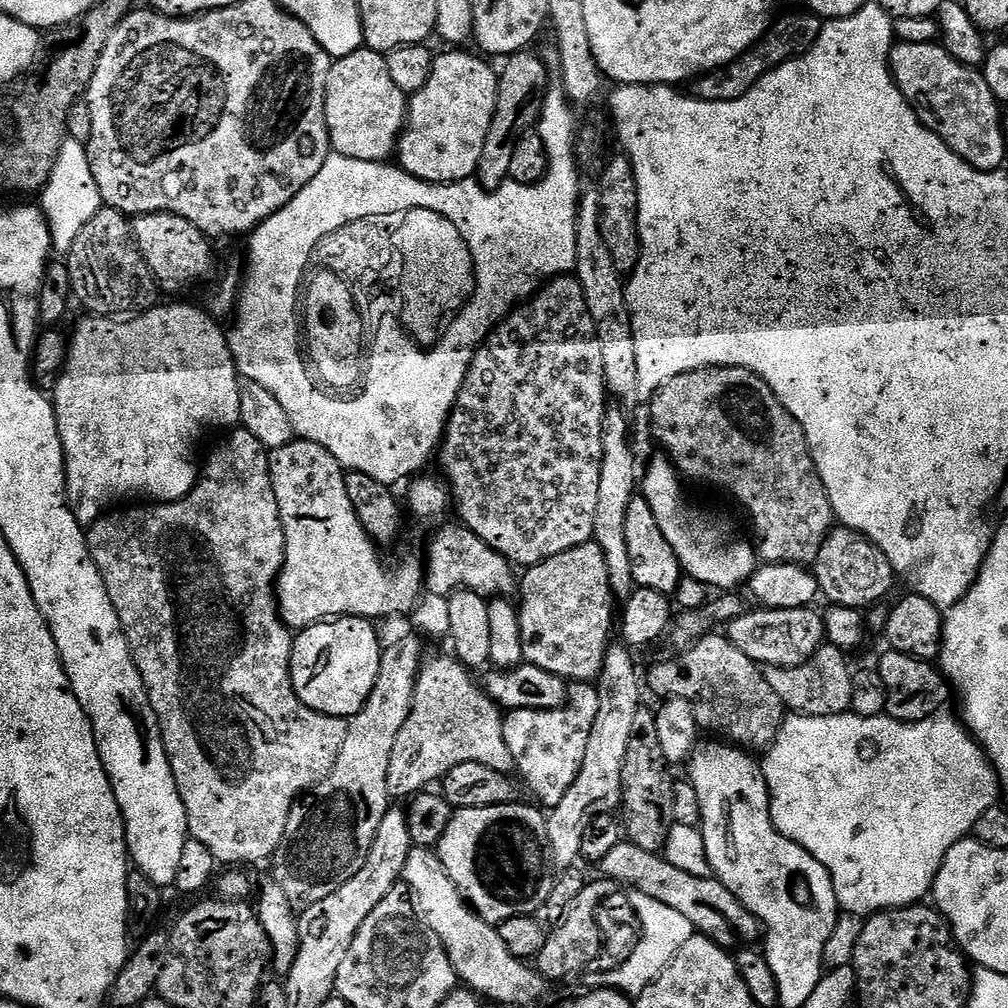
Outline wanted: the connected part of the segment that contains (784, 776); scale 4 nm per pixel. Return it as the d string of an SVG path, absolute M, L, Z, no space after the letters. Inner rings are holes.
M849 710L837 716L797 716L785 715L784 725L778 730L774 742L762 756L764 777L768 783L770 794L770 810L772 821L777 830L786 838L790 838L798 846L802 846L822 866L826 868L832 879L836 900L845 913L867 917L873 912L886 912L890 908L907 908L909 904L923 901L932 891L932 884L936 881L938 870L952 847L971 833L974 822L986 814L986 810L997 807L996 800L1002 795L1000 778L988 759L987 752L981 748L976 737L968 731L959 719L956 720L941 710L925 720L913 724L903 724L900 720L893 720L887 714L876 717L860 717Z

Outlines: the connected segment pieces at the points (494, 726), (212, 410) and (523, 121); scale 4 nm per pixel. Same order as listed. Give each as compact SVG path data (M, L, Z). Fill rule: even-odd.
M451 655L436 656L425 663L416 678L416 689L412 699L412 709L394 742L394 754L390 758L388 771L388 795L411 798L418 792L423 792L438 780L436 768L447 770L462 762L478 762L482 766L490 766L505 774L516 772L516 763L506 750L504 741L504 716L495 700L488 697L479 683L472 681L473 673Z
M172 304L169 308L157 306L147 309L139 314L133 315L131 318L109 318L107 316L89 315L88 320L84 320L76 328L76 333L71 334L70 343L67 345L67 360L65 360L63 368L60 370L59 376L54 385L54 391L51 393L50 399L52 408L56 412L56 421L58 422L58 434L62 438L62 450L64 451L64 490L68 498L68 508L74 514L74 518L81 526L90 526L93 522L100 519L113 507L115 500L124 500L127 496L145 496L145 501L148 502L167 502L169 500L181 500L186 494L190 494L190 490L198 479L198 460L196 464L196 443L200 440L200 435L207 428L224 428L223 430L232 430L240 424L240 386L242 383L241 377L236 371L236 363L232 357L232 350L228 347L228 338L225 329L220 329L215 319L207 311L204 312L200 308L195 308L192 304Z
M525 50L516 52L513 56L507 57L503 61L504 65L499 65L496 81L498 82L498 94L496 95L496 105L494 106L494 118L490 118L490 131L486 133L486 143L482 145L482 158L478 158L475 179L480 181L480 185L488 192L493 192L496 188L501 188L503 184L509 183L508 171L510 161L514 155L514 146L522 134L533 131L537 127L540 119L540 111L544 105L544 97L549 91L548 72L542 61L535 56L535 51Z

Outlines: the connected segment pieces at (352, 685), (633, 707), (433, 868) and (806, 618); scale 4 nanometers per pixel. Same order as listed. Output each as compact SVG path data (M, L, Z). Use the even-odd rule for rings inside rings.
M341 616L312 624L303 629L292 642L292 691L310 710L322 715L351 718L362 710L374 690L374 682L380 669L382 643L376 637L377 625L362 616Z
M613 643L604 655L604 661L601 664L601 670L598 677L598 687L596 693L600 701L598 702L598 718L594 718L594 726L590 730L590 742L586 742L586 758L582 758L582 770L578 770L578 778L574 778L574 782L570 786L570 790L566 790L566 794L562 794L562 798L558 802L558 806L554 806L547 813L546 819L548 821L548 839L546 841L546 852L552 860L557 864L557 869L563 870L565 868L573 867L581 859L580 851L582 850L582 826L588 821L589 816L593 815L597 810L616 810L620 808L620 795L622 794L622 766L626 762L626 745L630 738L630 729L634 723L634 714L638 714L638 710L642 707L642 700L640 700L640 688L642 692L642 676L636 673L636 664L632 661L633 653L629 651L623 643Z
M413 847L412 853L406 858L402 880L410 893L412 903L416 906L417 913L428 929L447 948L448 957L461 985L467 986L481 997L489 996L500 1004L532 1004L535 1000L543 998L544 991L550 988L549 981L545 980L535 967L514 958L514 954L510 954L510 950L506 950L506 946L503 945L499 931L464 903L460 897L460 891L454 886L450 874L446 874L439 855L433 849Z
M753 607L746 614L726 625L726 635L746 658L764 668L799 668L809 656L825 643L824 617L815 607L782 610L781 608Z

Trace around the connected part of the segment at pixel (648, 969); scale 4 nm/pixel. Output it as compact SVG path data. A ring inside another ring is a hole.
M633 891L631 897L640 923L640 940L634 946L630 958L626 958L616 968L587 973L589 989L611 988L617 992L623 992L629 998L639 996L642 990L646 990L646 986L650 986L650 982L658 978L658 974L662 974L670 958L674 958L674 954L678 954L678 950L682 950L684 943L690 942L694 934L690 921L682 918L678 910L670 910L670 906L662 906L662 902L654 902L654 898L646 898L646 894L641 892Z

